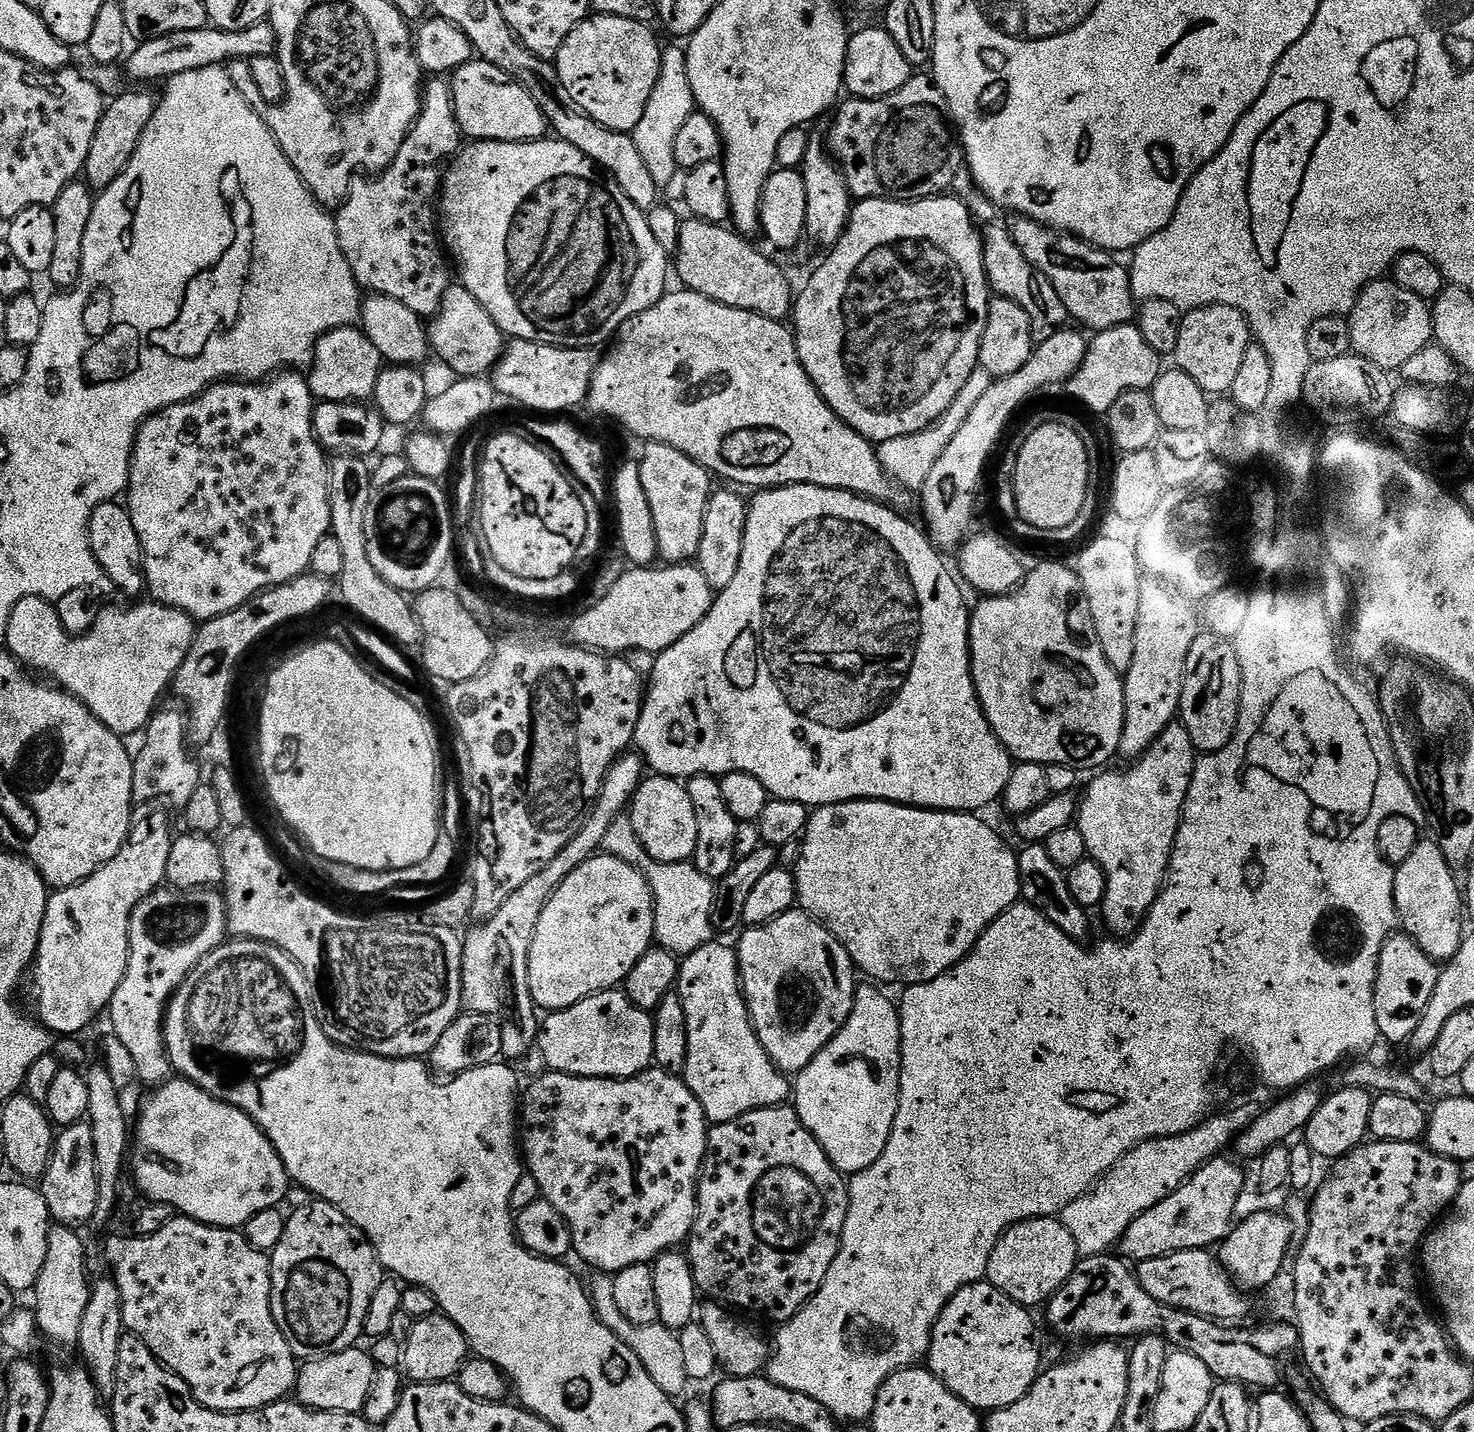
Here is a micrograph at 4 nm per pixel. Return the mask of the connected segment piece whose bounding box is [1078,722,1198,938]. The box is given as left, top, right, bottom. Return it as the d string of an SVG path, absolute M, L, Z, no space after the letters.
M1173 722L1125 772L1104 770L1088 784L1078 804L1078 827L1086 838L1087 859L1098 862L1106 874L1106 898L1102 905L1104 924L1109 933L1128 938L1140 931L1148 911L1160 897L1160 889L1168 879L1168 863L1174 850L1176 835L1180 829L1180 817L1184 815L1184 803L1190 790L1192 775L1196 769L1198 753L1190 742L1190 734L1183 723Z

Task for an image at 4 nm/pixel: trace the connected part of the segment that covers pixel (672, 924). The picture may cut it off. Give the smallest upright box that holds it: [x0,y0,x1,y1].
[602,814,716,958]

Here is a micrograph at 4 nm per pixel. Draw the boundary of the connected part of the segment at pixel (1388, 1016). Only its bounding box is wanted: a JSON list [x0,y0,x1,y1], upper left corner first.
[1374,934,1439,1045]

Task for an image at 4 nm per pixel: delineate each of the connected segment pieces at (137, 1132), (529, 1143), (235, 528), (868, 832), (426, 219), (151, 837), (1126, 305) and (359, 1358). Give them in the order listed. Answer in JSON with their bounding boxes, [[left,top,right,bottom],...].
[[130,1078,290,1229],[518,1066,710,1274],[126,370,330,622],[794,800,1021,986],[334,78,462,318],[30,802,174,1038],[1010,215,1138,333],[294,1348,377,1413]]

